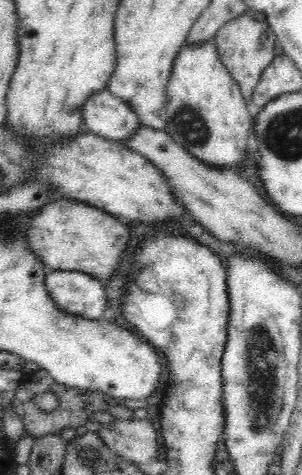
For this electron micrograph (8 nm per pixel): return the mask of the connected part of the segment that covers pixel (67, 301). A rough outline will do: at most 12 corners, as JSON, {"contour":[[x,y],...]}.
{"contour":[[45,270],[56,309],[103,318],[104,282],[72,270]]}

